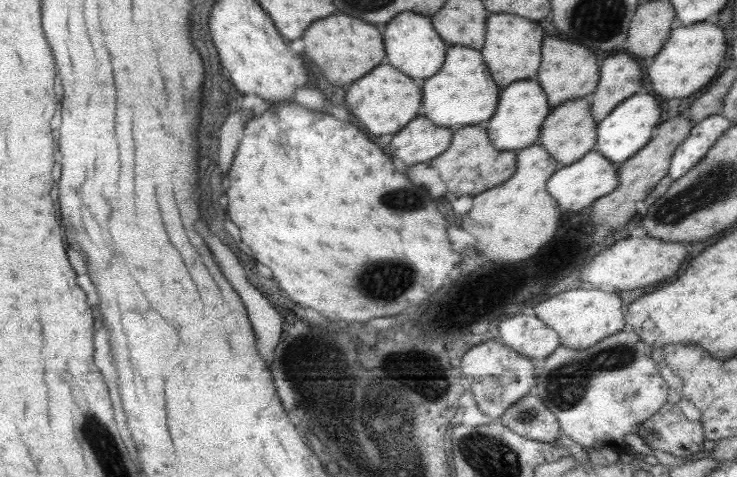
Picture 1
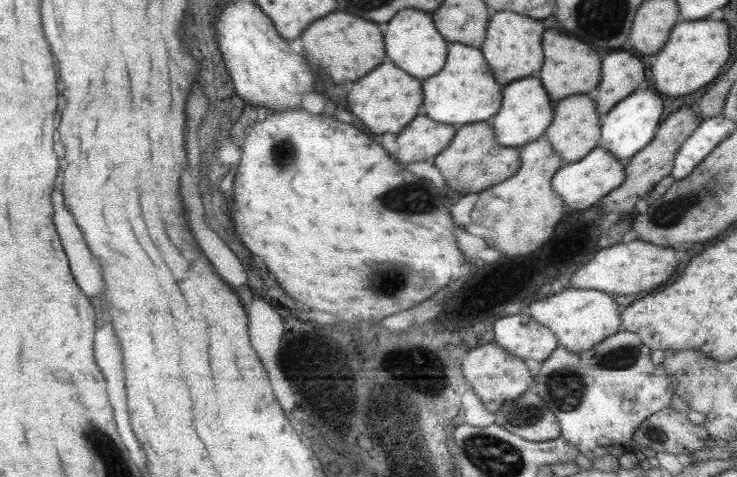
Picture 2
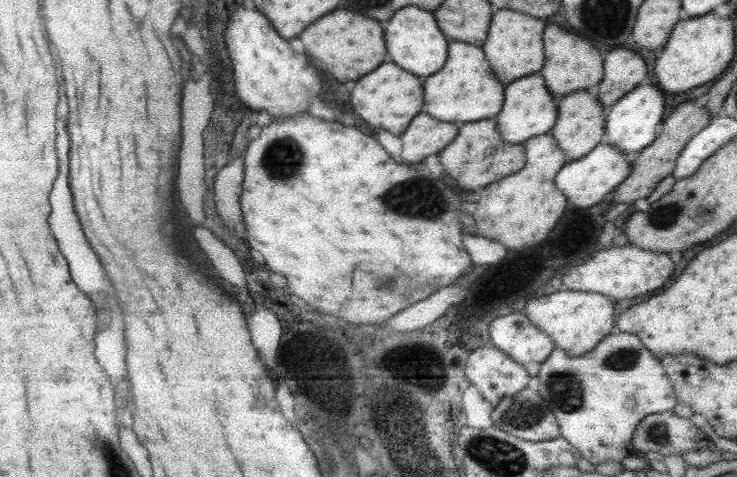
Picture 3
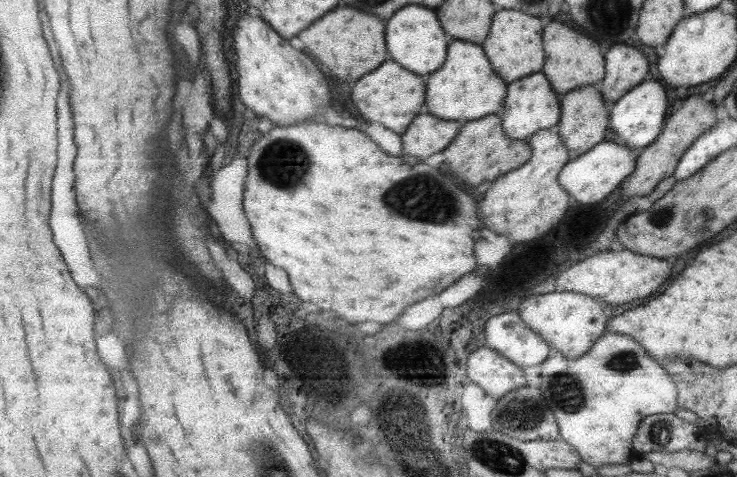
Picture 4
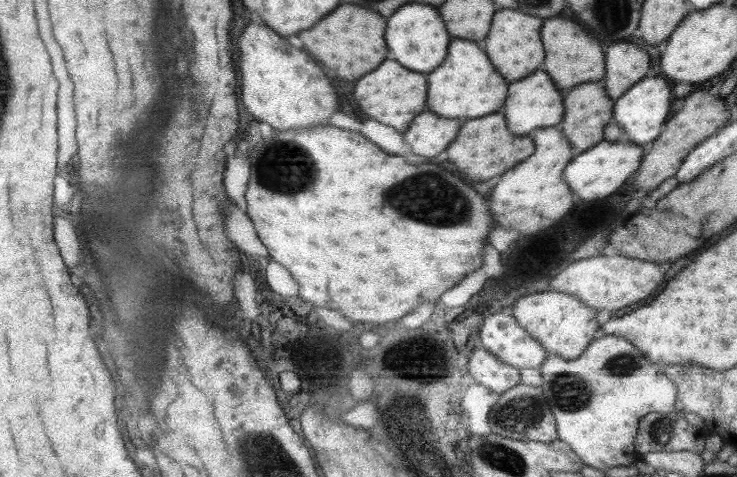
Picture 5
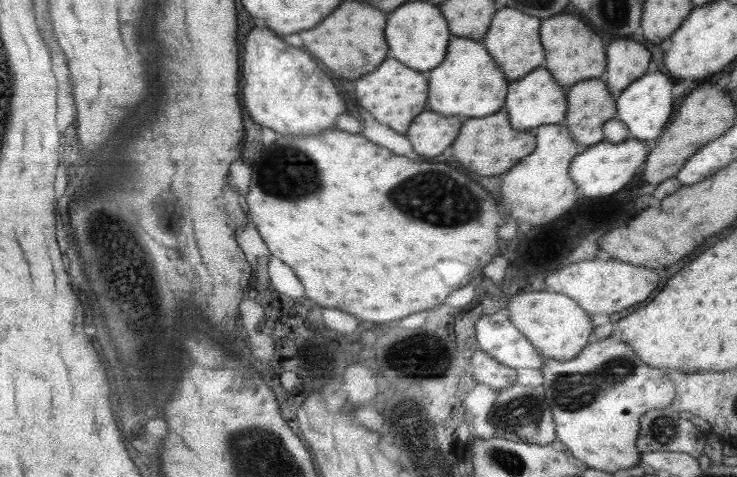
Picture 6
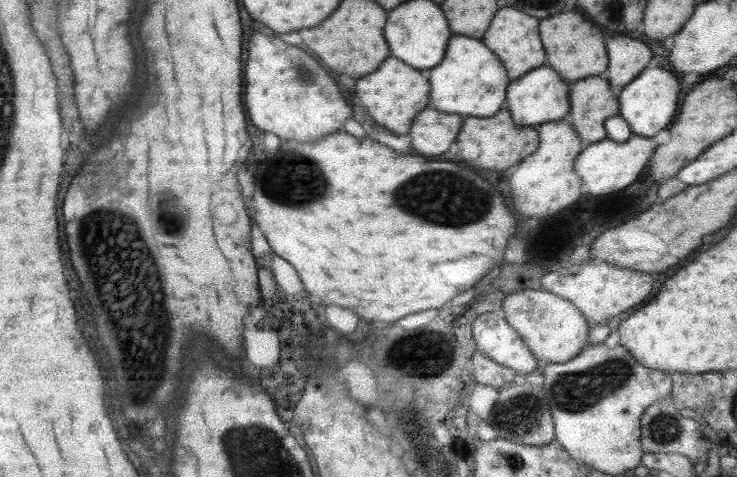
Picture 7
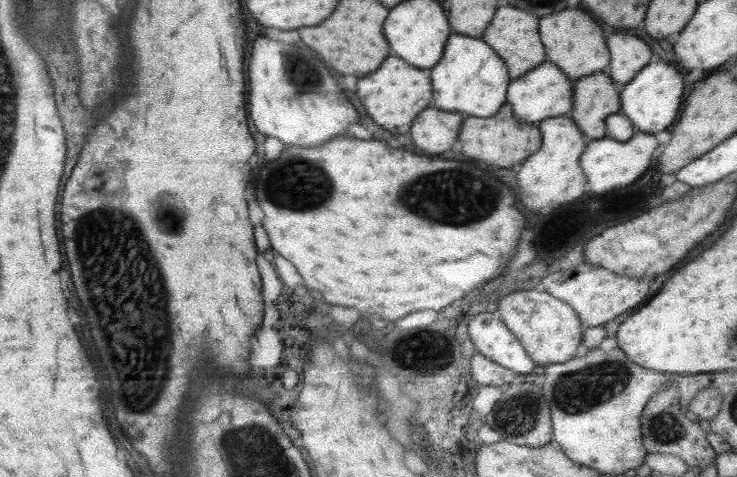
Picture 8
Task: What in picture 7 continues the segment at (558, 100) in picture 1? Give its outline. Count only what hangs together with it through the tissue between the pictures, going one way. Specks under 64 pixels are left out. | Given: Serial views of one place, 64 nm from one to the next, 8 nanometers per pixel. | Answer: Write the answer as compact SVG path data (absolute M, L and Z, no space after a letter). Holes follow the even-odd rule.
M561 12L539 22L539 36L546 54L546 64L567 83L581 80L585 77L604 75L608 65L606 44L597 26L587 22L577 12Z

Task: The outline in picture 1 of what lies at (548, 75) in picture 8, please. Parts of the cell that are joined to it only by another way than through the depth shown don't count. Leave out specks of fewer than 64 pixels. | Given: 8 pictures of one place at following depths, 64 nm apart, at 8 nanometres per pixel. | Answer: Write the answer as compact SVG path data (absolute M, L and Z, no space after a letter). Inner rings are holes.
M535 80L511 82L511 86L507 86L507 90L505 88L500 90L495 113L484 124L491 146L495 146L495 150L511 151L518 151L531 146L538 140L543 119L547 117L550 109L541 86L537 86Z

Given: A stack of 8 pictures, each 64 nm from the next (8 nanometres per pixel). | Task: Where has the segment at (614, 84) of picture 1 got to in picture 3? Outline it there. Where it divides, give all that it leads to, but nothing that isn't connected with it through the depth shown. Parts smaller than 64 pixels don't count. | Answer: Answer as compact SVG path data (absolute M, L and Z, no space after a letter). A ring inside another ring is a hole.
M615 48L603 57L603 78L599 81L598 92L595 93L604 110L616 100L633 90L647 76L645 62L639 54Z

